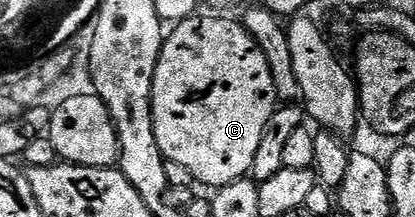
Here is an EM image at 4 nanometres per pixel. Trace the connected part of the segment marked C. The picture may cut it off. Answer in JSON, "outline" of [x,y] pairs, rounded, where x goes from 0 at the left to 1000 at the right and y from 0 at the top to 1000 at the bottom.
{"outline":[[[467,78],[441,88],[434,106],[405,147],[402,175],[388,207],[388,258],[373,318],[369,359],[369,553],[373,558],[373,650],[383,650],[383,687],[395,705],[400,733],[441,760],[460,797],[460,816],[494,862],[530,871],[564,843],[576,825],[588,825],[602,802],[607,747],[614,742],[614,700],[624,682],[624,650],[634,636],[634,604],[651,558],[658,516],[672,493],[672,461],[663,429],[663,373],[653,373],[653,318],[643,300],[643,263],[634,263],[634,226],[605,171],[605,152],[578,101],[552,78],[523,78],[533,88],[484,88]]]}

